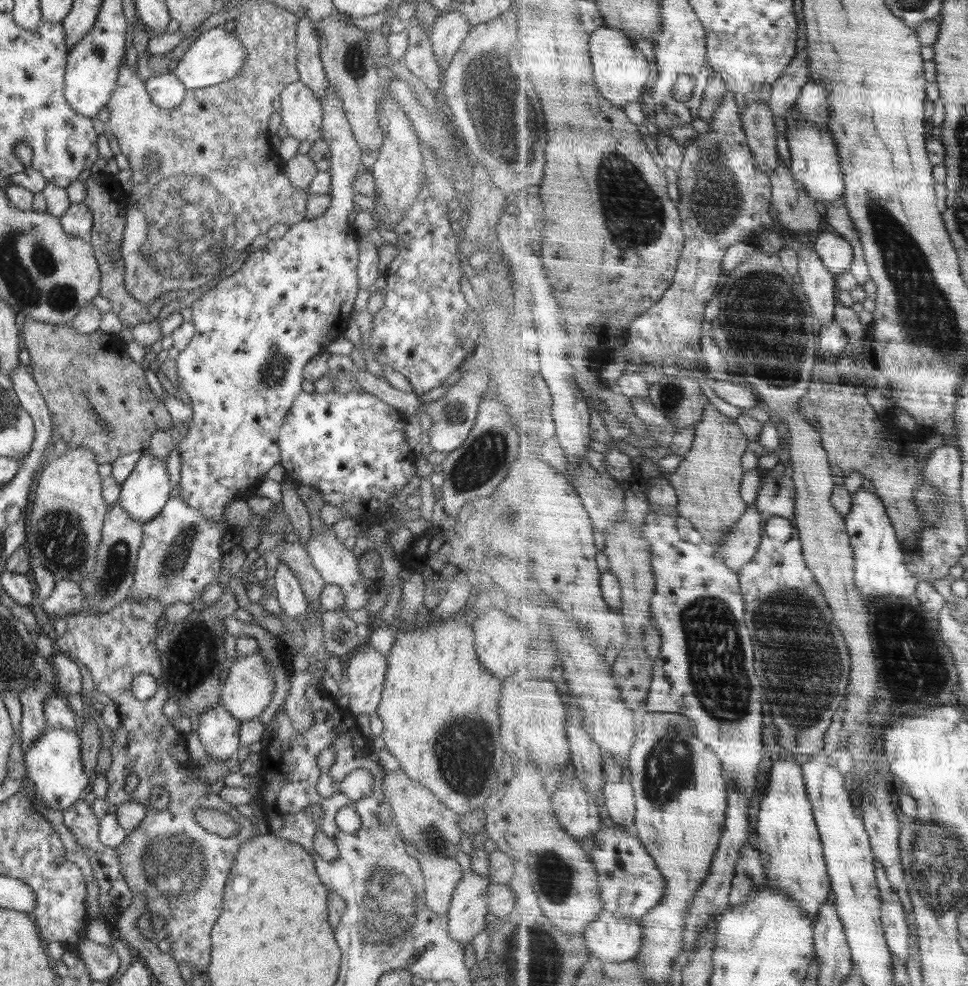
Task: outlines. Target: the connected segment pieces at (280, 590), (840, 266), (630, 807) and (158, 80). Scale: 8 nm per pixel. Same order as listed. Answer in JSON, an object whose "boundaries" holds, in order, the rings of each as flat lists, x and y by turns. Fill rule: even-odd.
{"boundaries":[[[282,560,276,570,276,590,278,602,286,615,296,619,306,615,308,602,306,602,302,587,294,574,290,572]],[[836,232,822,233,814,244,816,251,824,264,830,268,833,273,842,274,851,270,855,259,855,250,851,242]],[[627,776,619,783,607,783,605,804,611,818,620,826,633,829,636,824,637,798,635,788]],[[174,64,168,72,150,76,145,82,145,90,153,104,163,109,173,109,178,107,187,96,187,90,180,79,174,75]]]}

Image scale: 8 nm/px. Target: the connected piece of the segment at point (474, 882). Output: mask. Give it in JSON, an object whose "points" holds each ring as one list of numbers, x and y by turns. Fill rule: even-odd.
{"points":[[471,870,464,872,456,884,452,896,447,926,450,937,459,944,471,944,474,937,486,930,485,916,487,908,487,892,490,881]]}

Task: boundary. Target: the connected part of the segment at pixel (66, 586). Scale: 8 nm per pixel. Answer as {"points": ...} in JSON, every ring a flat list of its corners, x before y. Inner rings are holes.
{"points":[[55,580,55,587,46,600,42,600,42,607,48,614,55,617,74,615,86,611,86,604,81,586,70,580]]}

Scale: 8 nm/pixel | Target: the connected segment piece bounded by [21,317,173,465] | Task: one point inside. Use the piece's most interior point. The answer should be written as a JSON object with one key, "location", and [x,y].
{"location":[98,398]}

